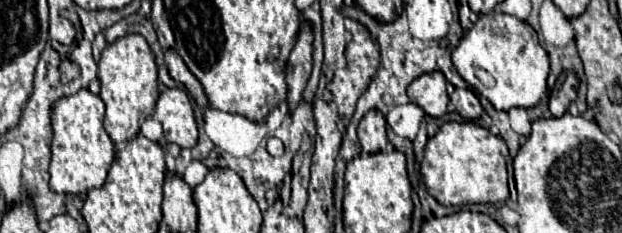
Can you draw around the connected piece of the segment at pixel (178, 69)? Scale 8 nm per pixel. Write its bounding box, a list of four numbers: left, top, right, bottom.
[165,50,209,108]

